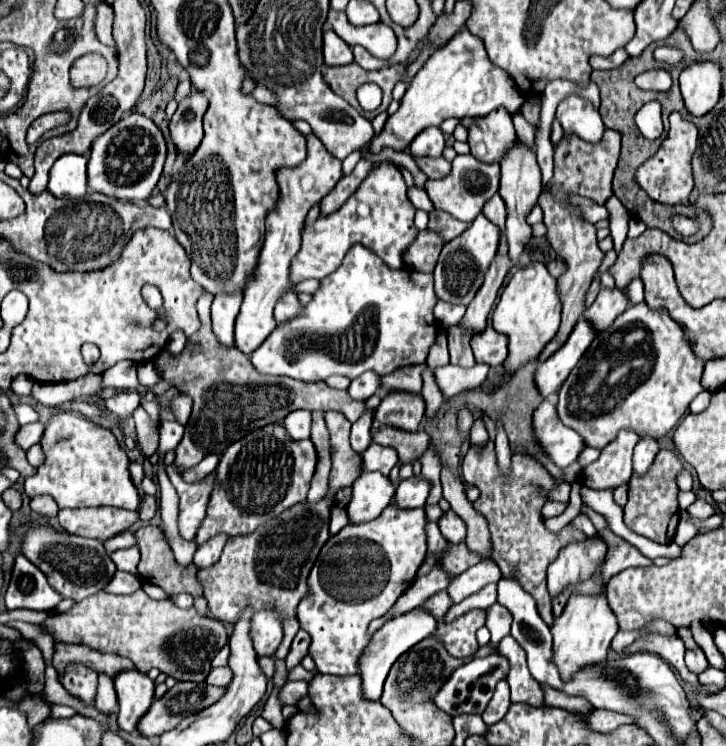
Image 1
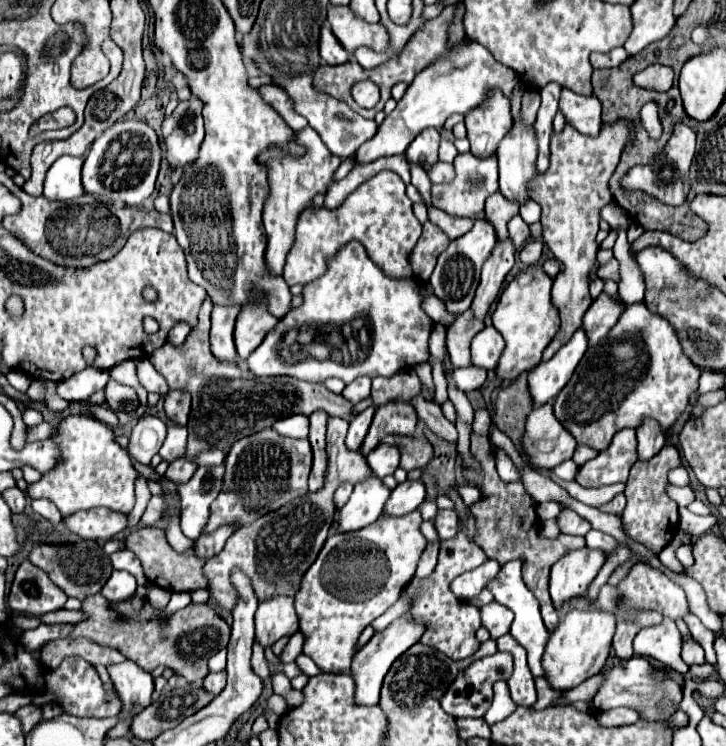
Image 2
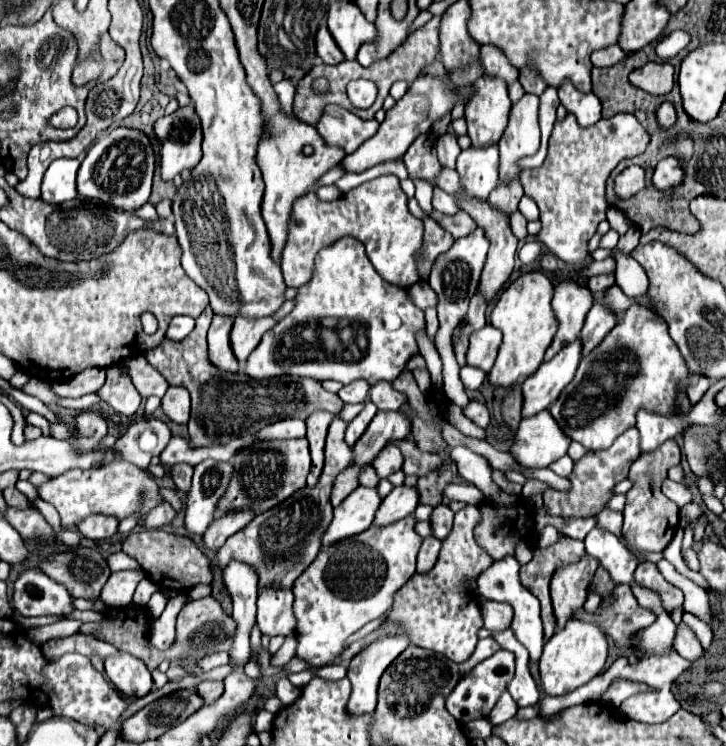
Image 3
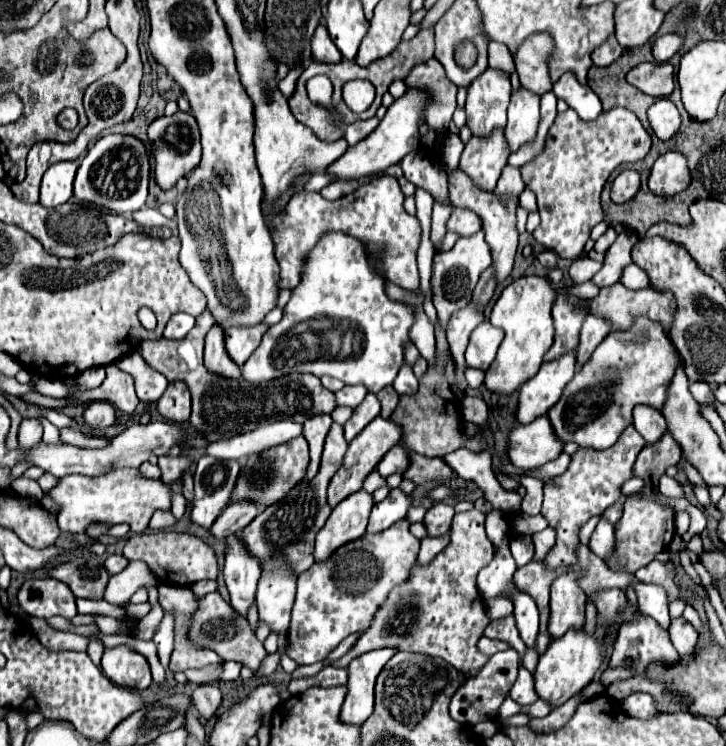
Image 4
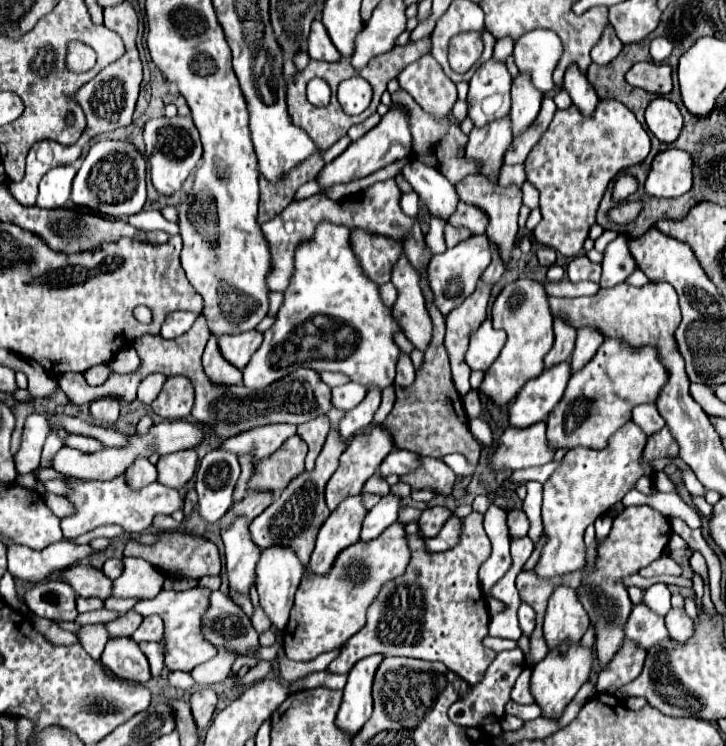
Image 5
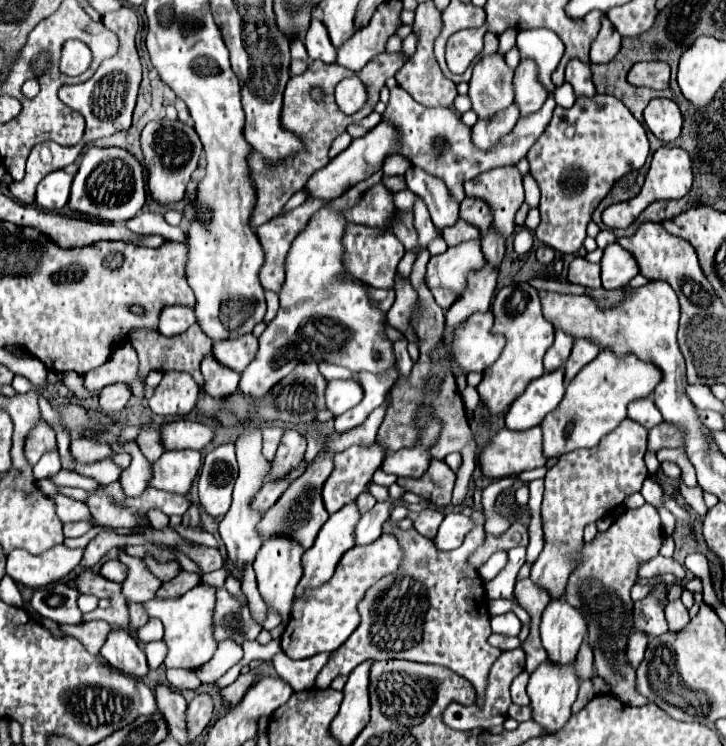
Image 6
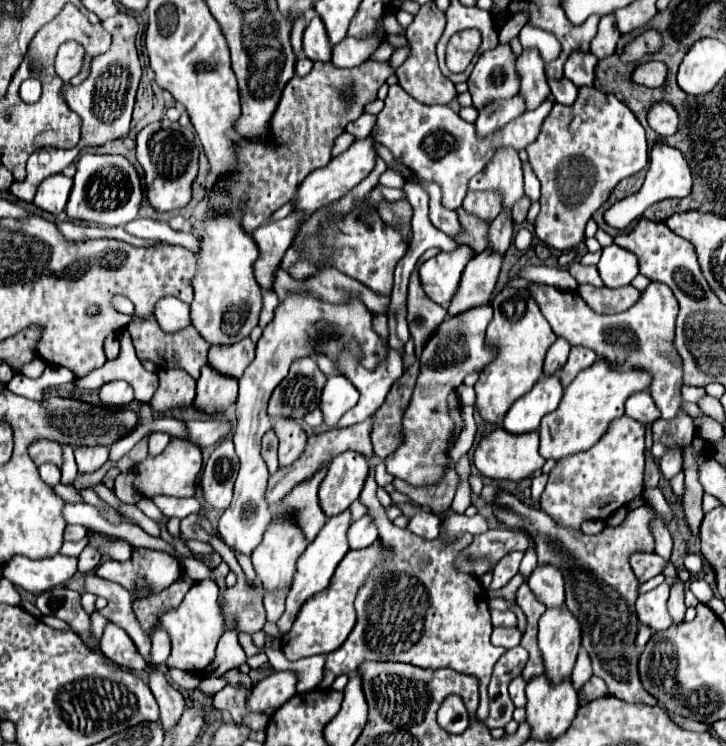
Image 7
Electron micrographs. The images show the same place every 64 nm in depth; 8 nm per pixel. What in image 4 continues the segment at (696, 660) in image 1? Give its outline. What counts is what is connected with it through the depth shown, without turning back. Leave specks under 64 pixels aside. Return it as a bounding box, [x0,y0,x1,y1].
[668,616,698,654]

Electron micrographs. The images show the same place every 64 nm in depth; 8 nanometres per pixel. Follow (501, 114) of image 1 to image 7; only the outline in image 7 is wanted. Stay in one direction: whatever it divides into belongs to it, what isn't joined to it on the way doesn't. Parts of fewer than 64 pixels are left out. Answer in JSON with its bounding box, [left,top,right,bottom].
[468,44,520,108]

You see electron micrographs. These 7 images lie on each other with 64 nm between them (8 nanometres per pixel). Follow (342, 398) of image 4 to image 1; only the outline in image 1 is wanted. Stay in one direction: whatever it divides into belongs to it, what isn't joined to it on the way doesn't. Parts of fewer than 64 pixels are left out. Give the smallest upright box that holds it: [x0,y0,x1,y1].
[348,372,380,400]

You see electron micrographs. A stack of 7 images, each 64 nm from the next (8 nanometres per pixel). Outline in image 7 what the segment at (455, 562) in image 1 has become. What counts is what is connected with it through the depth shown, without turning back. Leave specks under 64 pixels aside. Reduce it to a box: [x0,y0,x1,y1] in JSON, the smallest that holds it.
[320,466,506,720]

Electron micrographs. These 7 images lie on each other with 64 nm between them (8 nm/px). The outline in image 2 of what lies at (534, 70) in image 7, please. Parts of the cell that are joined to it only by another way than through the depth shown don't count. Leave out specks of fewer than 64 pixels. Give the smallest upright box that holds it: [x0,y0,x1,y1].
[496,90,540,202]

